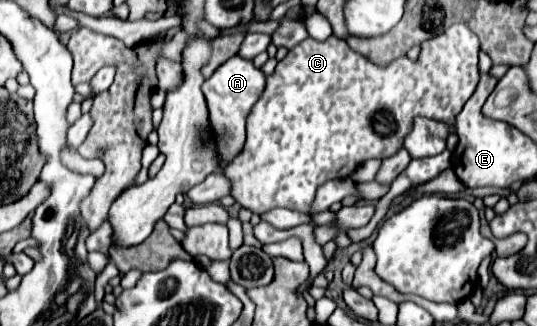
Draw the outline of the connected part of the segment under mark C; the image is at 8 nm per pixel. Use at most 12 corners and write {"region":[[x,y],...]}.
{"region":[[467,24],[381,68],[303,40],[225,168],[255,214],[389,158],[479,82]]}

